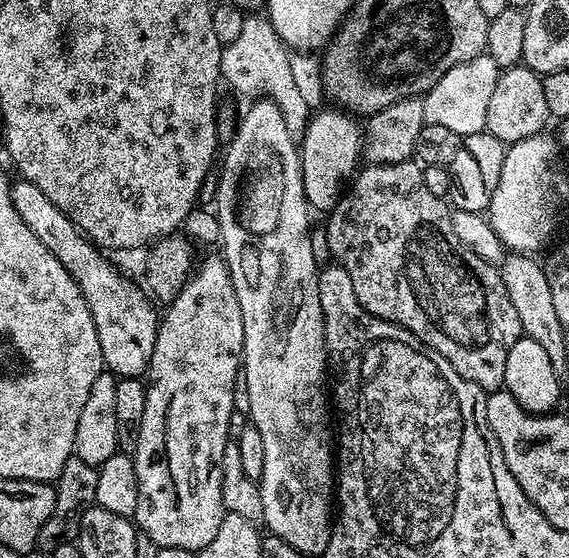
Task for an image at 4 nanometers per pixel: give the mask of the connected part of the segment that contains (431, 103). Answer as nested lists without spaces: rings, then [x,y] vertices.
[[[485,52],[474,57],[473,60],[454,65],[422,97],[425,124],[444,125],[450,131],[457,132],[461,138],[486,129],[486,109],[489,108],[493,89],[496,88],[500,73],[501,68]]]

